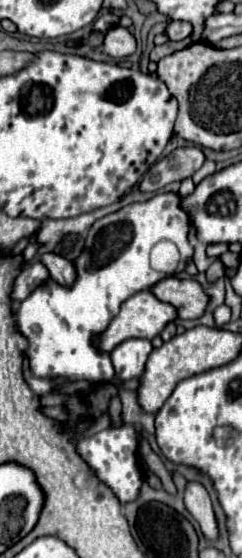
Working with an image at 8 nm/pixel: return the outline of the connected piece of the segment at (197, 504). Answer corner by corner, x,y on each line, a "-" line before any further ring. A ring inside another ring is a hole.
188,483
186,485
184,503
186,503
188,513
200,523
204,537
208,541
218,539
218,523
216,523
216,515
214,515
214,509
212,509
212,501
210,501
210,495
206,493
206,489
200,483

